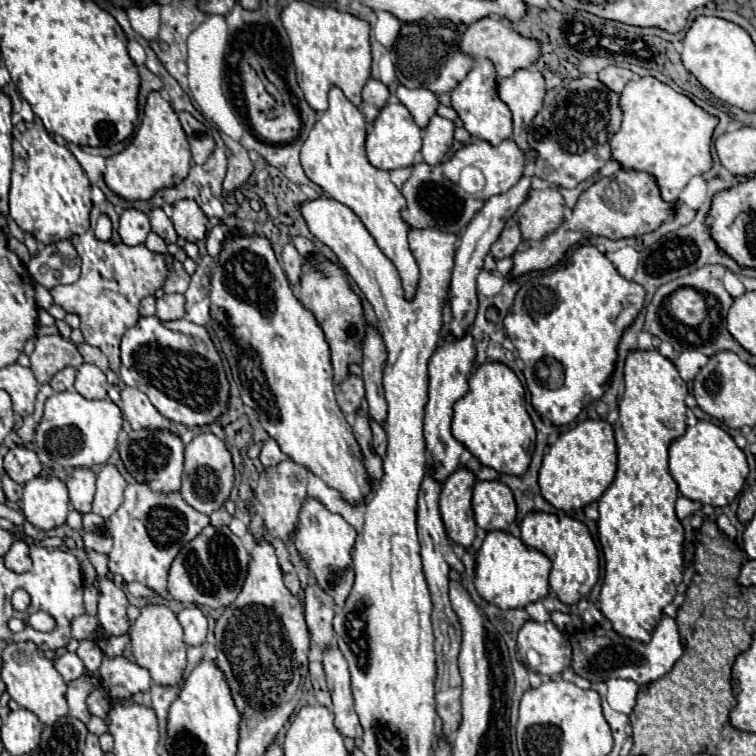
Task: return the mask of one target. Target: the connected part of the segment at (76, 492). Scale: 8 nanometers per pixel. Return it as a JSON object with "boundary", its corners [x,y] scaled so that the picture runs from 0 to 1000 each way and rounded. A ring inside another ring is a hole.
{"boundary":[[[98,619],[87,635],[87,643],[93,651],[93,664],[108,680],[116,680],[122,672],[124,638],[127,638],[127,627],[119,619]]]}

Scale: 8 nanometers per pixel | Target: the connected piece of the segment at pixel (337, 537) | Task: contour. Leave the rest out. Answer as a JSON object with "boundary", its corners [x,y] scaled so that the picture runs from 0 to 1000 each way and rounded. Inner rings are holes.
{"boundary":[[[407,659],[397,675],[392,698],[384,706],[394,733],[405,741],[407,754],[415,759],[421,775],[439,788],[439,794],[452,802],[468,772],[468,751],[466,751],[466,725],[471,717],[471,701],[450,683],[437,677],[423,661]]]}

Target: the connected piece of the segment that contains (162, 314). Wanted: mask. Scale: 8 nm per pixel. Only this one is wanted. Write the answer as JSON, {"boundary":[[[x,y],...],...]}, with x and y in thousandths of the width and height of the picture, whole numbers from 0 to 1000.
{"boundary":[[[217,389],[206,394],[206,418],[212,423],[235,423],[243,418],[243,399],[241,389]]]}

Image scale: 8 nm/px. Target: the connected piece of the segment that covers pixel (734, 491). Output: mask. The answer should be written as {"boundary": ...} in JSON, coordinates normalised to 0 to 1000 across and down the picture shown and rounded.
{"boundary":[[[923,556],[921,563],[910,563],[907,574],[886,587],[884,603],[886,627],[894,635],[899,653],[926,667],[939,669],[966,667],[979,653],[984,635],[989,630],[989,611],[984,598],[952,563],[934,556]]]}

